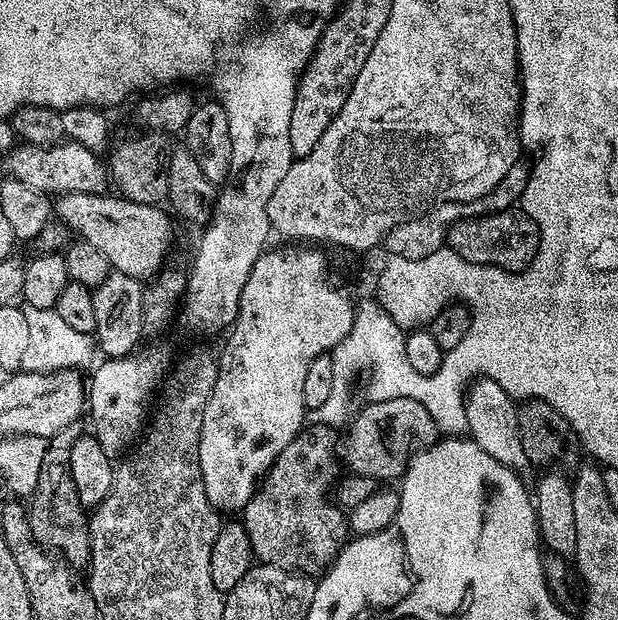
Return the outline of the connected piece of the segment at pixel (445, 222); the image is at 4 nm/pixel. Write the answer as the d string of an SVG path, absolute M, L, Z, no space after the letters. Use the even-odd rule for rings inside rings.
M519 162L500 178L498 185L491 192L484 194L482 200L473 200L468 203L448 203L438 204L437 207L430 209L422 216L414 220L401 223L394 227L383 240L383 247L389 255L396 257L409 258L416 261L418 258L426 258L428 254L434 253L445 245L447 230L457 220L469 220L476 216L486 216L490 212L502 212L504 209L514 208L522 199L522 191L530 177L530 168L525 163Z

